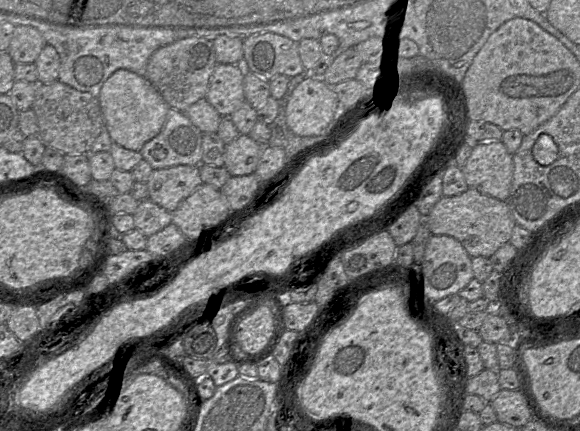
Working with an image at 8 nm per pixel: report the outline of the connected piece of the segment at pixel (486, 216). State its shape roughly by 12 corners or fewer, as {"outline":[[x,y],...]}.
{"outline":[[475,188],[442,196],[432,235],[491,257],[516,226],[506,201]]}

